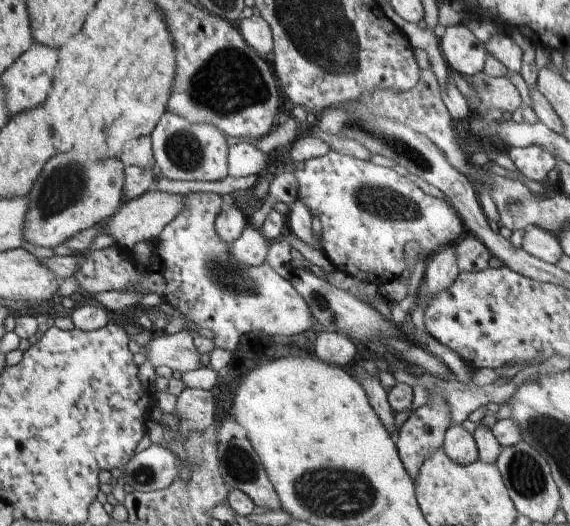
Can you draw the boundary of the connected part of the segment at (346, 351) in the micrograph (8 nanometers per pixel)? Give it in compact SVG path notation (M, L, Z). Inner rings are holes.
M320 332L317 335L312 353L322 361L335 366L351 367L356 355L356 346L348 336L338 332Z

